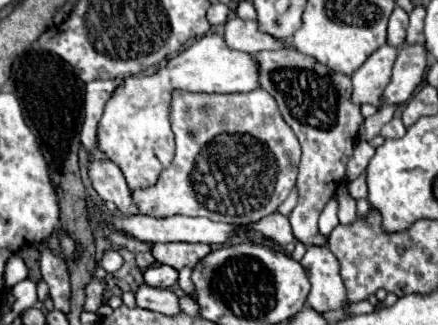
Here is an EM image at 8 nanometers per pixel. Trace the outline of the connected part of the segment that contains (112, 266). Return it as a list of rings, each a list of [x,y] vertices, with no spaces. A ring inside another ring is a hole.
[[[111,250],[111,252],[107,252],[107,254],[101,258],[99,264],[101,264],[107,272],[113,274],[113,272],[117,272],[117,270],[123,266],[123,262],[125,262],[123,256],[121,256],[119,252],[113,252],[113,250]]]

